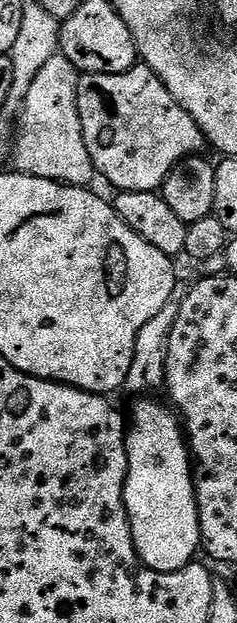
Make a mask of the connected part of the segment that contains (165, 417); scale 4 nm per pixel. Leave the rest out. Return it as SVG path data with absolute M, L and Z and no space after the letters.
M141 399L125 435L129 470L125 480L125 510L137 556L148 569L174 573L187 567L201 549L195 462L189 452L183 422L168 404Z

